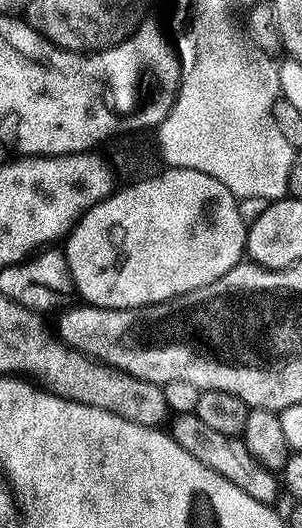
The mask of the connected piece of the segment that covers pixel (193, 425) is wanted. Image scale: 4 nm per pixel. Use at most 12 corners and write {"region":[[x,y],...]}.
{"region":[[179,414],[171,433],[183,452],[276,503],[278,475],[247,452],[244,437],[223,436],[197,414]]}

